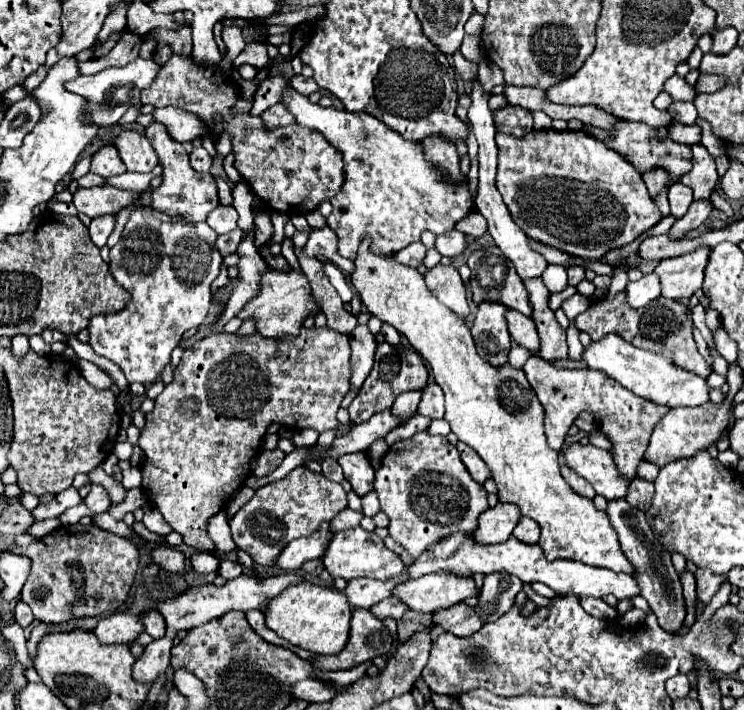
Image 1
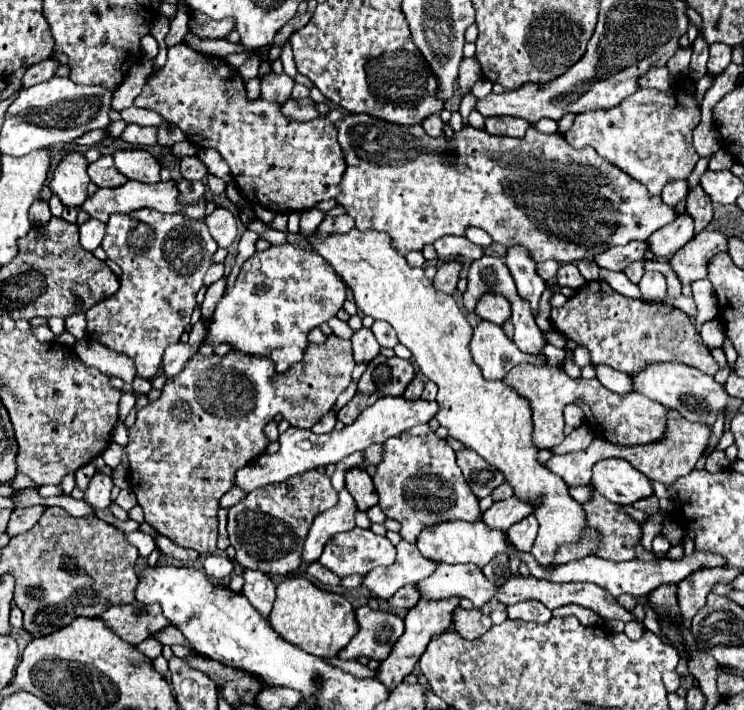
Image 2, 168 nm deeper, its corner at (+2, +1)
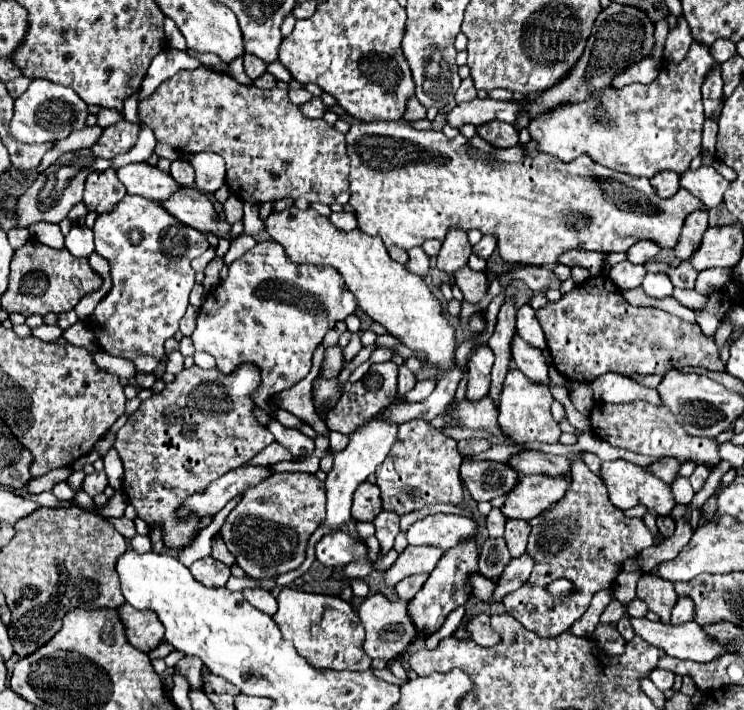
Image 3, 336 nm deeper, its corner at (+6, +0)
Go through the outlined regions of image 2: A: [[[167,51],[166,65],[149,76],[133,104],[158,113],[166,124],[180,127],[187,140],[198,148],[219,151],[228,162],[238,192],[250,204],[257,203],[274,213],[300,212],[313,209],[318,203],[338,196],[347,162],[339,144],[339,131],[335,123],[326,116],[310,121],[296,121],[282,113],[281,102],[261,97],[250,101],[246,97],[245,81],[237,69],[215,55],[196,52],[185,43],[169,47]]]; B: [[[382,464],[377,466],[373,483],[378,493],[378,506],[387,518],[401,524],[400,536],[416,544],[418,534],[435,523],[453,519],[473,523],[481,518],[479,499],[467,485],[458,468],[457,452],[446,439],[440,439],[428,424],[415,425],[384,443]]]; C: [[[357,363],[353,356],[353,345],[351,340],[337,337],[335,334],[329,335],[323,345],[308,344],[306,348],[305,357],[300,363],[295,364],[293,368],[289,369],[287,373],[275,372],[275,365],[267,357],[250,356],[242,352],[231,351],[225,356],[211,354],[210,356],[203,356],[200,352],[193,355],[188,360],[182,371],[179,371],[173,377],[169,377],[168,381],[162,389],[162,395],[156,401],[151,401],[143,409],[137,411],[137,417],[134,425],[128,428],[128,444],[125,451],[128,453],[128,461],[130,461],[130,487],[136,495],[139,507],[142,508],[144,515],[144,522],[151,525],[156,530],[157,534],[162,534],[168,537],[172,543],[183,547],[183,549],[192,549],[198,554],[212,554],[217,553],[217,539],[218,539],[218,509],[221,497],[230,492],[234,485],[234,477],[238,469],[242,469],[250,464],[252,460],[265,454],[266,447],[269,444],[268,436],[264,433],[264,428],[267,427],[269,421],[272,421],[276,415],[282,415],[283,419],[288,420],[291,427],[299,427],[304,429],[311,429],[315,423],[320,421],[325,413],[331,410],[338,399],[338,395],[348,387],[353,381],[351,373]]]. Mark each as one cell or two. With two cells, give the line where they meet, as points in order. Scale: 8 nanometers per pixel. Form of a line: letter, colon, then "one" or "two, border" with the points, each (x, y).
A: one
B: one
C: one

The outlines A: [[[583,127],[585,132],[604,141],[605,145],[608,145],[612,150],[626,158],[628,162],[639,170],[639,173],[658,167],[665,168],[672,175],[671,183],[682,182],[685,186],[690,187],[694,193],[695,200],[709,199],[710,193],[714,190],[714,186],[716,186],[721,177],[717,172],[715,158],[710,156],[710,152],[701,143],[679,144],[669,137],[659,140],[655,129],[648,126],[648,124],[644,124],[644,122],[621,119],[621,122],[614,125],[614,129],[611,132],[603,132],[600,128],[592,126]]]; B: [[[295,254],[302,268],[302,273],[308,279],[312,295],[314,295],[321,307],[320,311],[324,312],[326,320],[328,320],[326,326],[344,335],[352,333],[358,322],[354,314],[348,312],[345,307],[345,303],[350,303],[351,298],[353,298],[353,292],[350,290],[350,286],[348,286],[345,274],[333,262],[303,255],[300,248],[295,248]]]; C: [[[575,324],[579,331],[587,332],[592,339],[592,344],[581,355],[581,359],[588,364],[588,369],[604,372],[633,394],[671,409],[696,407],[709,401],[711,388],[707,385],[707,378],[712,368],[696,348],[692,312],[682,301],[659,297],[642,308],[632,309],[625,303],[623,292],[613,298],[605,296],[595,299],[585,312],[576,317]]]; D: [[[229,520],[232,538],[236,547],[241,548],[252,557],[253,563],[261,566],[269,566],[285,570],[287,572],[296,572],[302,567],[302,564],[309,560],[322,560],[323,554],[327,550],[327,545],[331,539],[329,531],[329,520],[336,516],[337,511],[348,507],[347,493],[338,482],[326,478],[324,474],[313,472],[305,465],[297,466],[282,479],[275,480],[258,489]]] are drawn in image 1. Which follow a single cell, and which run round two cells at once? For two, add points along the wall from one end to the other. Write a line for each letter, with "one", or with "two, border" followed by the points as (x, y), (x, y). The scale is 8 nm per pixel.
A: two, border (689, 145), (691, 166), (679, 178), (679, 181)
B: two, border (323, 260), (321, 263), (323, 273), (344, 303)
C: two, border (592, 341), (606, 333), (617, 333), (637, 347), (664, 355), (679, 367), (706, 379)
D: two, border (328, 522), (324, 522), (309, 535), (292, 539), (272, 560), (273, 565)

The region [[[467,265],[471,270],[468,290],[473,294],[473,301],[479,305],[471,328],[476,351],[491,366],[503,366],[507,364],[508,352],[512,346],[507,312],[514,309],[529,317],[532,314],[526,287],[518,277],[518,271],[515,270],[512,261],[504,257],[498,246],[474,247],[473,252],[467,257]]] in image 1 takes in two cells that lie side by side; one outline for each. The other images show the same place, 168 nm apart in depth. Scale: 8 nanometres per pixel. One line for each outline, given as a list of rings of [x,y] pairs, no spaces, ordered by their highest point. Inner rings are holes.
[[[498,246],[474,247],[473,252],[469,253],[467,257],[467,265],[471,270],[468,290],[473,294],[473,301],[477,305],[484,301],[500,302],[511,309],[521,312],[521,314],[531,317],[532,308],[526,287],[521,278],[518,277],[518,271],[515,270],[512,261],[504,257],[502,250]]]
[[[484,301],[478,306],[471,333],[480,357],[491,366],[507,364],[511,350],[507,312],[511,308],[500,302]]]

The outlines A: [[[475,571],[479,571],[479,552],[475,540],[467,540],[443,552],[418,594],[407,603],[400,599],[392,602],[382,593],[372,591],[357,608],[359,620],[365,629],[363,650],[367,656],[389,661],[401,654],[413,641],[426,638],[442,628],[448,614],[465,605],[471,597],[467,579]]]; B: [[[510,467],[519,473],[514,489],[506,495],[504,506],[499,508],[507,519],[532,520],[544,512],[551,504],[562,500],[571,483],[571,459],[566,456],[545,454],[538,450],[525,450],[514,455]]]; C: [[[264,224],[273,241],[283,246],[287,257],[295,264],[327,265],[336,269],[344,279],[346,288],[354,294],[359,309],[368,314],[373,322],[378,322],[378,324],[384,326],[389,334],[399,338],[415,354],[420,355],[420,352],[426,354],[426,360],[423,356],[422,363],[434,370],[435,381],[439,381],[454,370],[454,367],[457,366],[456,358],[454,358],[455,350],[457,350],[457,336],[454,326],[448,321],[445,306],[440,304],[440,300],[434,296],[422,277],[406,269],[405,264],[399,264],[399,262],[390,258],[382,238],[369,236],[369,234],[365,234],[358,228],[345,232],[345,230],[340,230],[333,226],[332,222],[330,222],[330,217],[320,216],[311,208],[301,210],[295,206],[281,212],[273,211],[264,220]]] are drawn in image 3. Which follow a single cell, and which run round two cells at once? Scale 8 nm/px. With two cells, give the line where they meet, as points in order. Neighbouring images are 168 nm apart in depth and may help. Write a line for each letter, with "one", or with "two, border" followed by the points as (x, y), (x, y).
A: two, border (407, 603), (406, 612), (416, 631), (412, 638), (413, 640)
B: two, border (520, 476), (522, 474), (538, 474), (549, 477), (570, 477)
C: one

